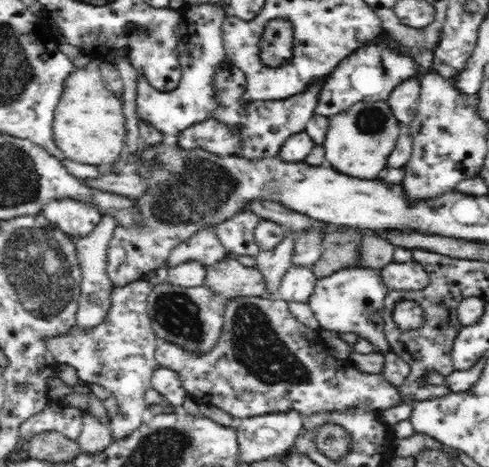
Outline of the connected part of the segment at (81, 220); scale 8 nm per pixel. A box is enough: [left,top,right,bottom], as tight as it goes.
[43,200,101,238]

